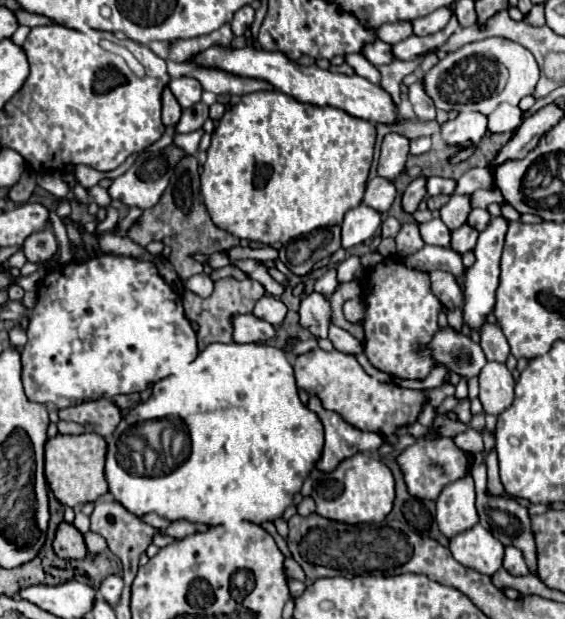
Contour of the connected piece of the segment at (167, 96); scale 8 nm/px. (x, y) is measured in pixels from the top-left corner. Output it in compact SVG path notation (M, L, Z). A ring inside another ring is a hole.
M165 88L163 90L163 124L165 126L175 126L181 118L181 112L183 112L183 108L175 100L175 96L171 94L169 88Z

